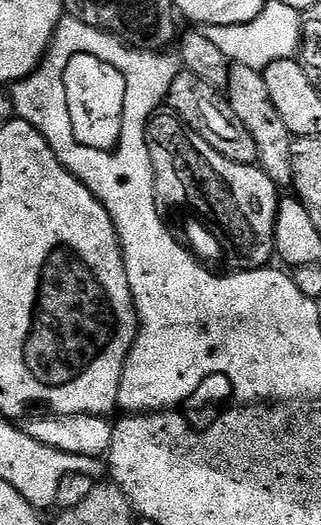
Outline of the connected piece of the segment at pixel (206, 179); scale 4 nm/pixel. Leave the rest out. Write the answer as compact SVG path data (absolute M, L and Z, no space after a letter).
M168 110L157 111L148 121L148 149L157 197L165 205L188 207L192 216L216 236L223 259L228 259L233 269L249 272L273 263L276 215L282 196L263 169L256 164L239 164L222 158L210 142L191 132Z

